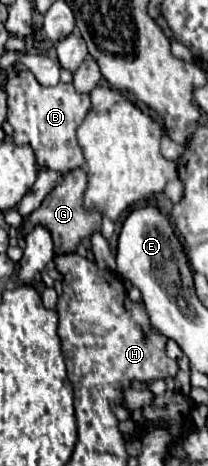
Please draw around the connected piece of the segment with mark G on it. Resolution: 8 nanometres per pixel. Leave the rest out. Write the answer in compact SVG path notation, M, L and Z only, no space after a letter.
M75 168L75 170L65 172L63 180L47 194L47 198L43 200L43 204L25 220L23 234L31 232L33 226L41 224L41 226L45 226L51 232L57 254L73 252L83 238L89 238L91 232L95 232L95 230L101 228L101 216L99 216L99 212L91 212L83 204L85 186L87 186L87 174L85 174L83 168Z

